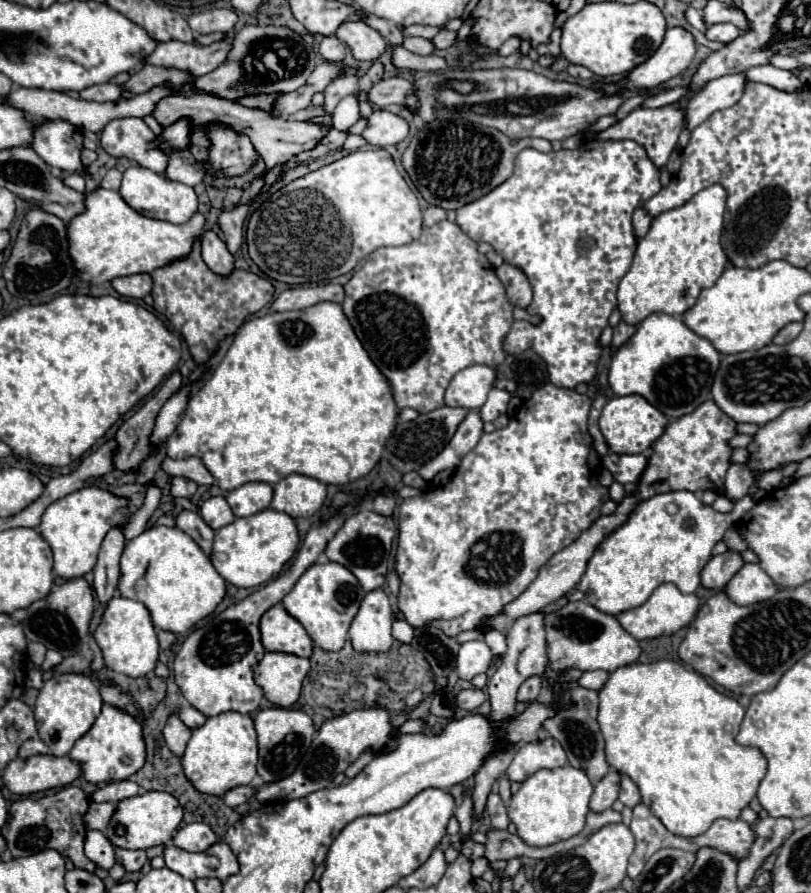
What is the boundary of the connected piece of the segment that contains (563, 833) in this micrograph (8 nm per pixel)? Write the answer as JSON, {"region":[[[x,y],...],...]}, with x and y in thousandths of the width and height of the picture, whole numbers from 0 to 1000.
{"region":[[[705,858],[686,862],[663,862],[644,882],[631,891],[626,900],[626,916],[636,925],[639,936],[654,947],[678,947],[710,936],[720,927],[725,898],[730,891],[730,876],[725,869]]]}

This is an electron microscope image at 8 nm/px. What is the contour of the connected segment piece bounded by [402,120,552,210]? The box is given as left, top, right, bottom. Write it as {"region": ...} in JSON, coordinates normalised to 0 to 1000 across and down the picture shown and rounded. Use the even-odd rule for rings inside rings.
{"region":[[[533,134],[508,155],[496,172],[496,186],[528,228],[565,235],[626,202],[634,193],[634,177],[646,166],[678,170],[681,161],[671,155],[629,157],[612,143],[580,139],[575,134]]]}

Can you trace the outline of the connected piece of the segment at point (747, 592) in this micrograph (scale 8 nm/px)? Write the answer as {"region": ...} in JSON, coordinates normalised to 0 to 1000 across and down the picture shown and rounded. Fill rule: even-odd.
{"region":[[[917,632],[893,658],[895,667],[912,679],[947,672],[959,663],[952,647],[935,632]]]}

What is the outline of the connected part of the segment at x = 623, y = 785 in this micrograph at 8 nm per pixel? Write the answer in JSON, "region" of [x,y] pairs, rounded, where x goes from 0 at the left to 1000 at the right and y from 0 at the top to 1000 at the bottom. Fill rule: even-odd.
{"region":[[[764,867],[764,871],[767,871],[767,876],[764,876],[764,891],[762,891],[762,896],[769,898],[772,903],[782,905],[784,900],[792,898],[789,885],[787,885],[787,880],[772,867]]]}

